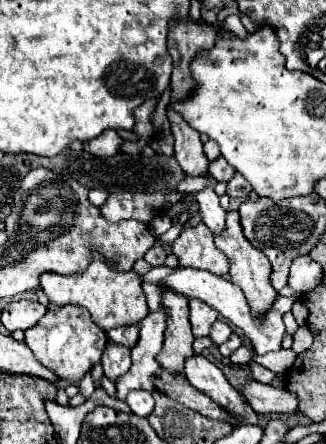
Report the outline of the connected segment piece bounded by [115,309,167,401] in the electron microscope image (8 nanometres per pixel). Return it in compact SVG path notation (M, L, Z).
M159 309L157 313L149 313L141 321L139 341L131 349L131 369L121 375L121 379L115 381L117 393L115 399L125 401L129 391L145 389L153 391L153 375L161 369L161 365L155 361L155 355L161 351L163 343L163 331L165 331L165 311Z

